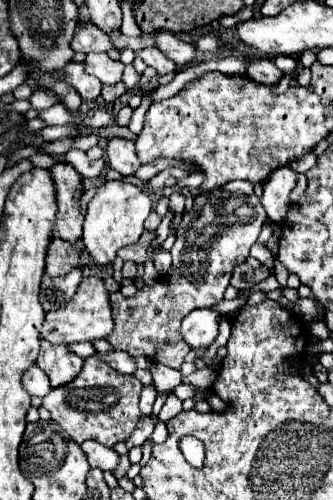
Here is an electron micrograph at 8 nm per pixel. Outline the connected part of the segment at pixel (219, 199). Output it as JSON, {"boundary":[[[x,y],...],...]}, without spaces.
{"boundary":[[[222,188],[198,194],[192,212],[184,212],[176,232],[176,242],[170,250],[176,272],[166,278],[166,284],[162,276],[152,290],[142,288],[132,298],[122,296],[120,292],[110,294],[116,328],[112,336],[108,336],[108,342],[130,356],[146,356],[152,362],[178,370],[190,352],[180,336],[182,318],[190,310],[210,308],[224,298],[232,270],[248,258],[250,246],[258,240],[264,222],[266,212],[256,194],[244,196]]]}

